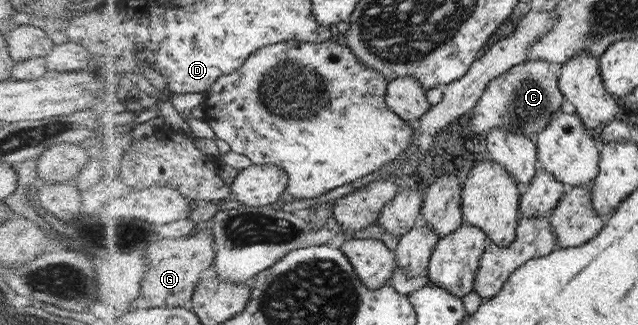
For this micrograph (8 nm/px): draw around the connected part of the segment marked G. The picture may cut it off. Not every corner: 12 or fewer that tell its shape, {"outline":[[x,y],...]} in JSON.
{"outline":[[216,237],[165,239],[149,249],[150,307],[190,306],[217,260]]}

